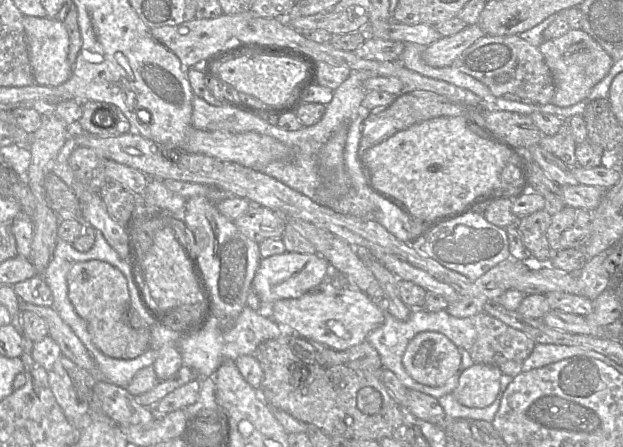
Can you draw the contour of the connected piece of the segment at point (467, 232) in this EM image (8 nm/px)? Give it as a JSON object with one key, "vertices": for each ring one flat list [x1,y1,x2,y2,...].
{"vertices":[[471,212,441,223,415,248,421,254,429,256,444,267,466,276,473,282,492,267,511,258,505,228,491,224,478,212]]}

